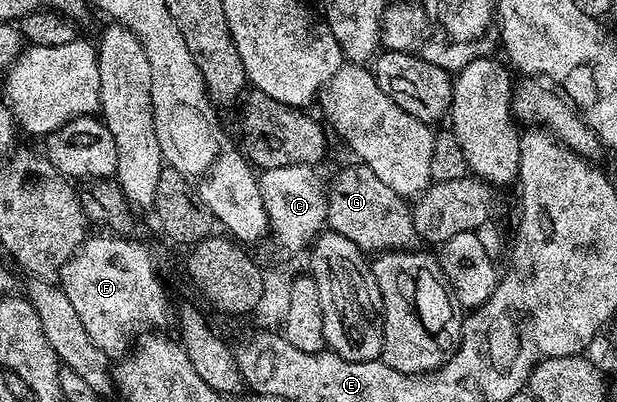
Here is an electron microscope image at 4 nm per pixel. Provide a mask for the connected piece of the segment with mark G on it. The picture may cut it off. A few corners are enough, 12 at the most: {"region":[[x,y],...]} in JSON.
{"region":[[362,163],[330,182],[326,224],[368,255],[415,251],[408,198]]}

